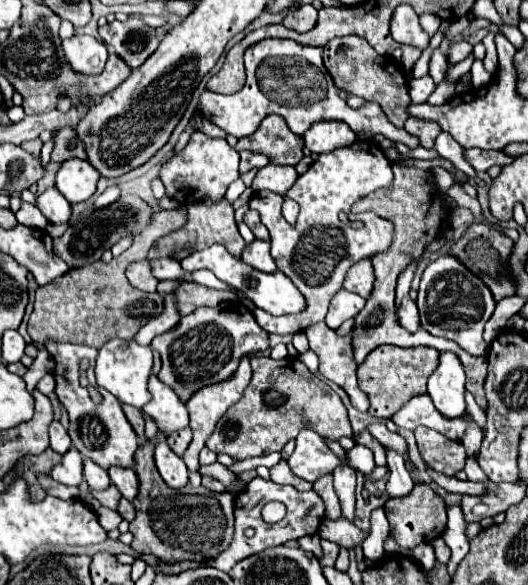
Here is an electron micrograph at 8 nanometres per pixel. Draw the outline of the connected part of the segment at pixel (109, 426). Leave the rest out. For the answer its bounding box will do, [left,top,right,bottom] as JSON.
[44,340,138,468]

